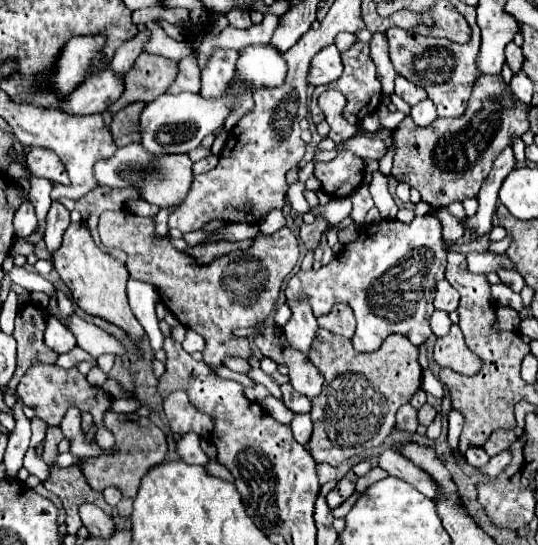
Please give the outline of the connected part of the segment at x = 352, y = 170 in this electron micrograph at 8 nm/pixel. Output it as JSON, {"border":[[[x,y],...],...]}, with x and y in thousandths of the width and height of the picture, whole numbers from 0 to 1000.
{"border":[[[630,273],[626,288],[608,299],[586,299],[586,325],[612,361],[649,361],[675,332],[675,292],[645,273]]]}

